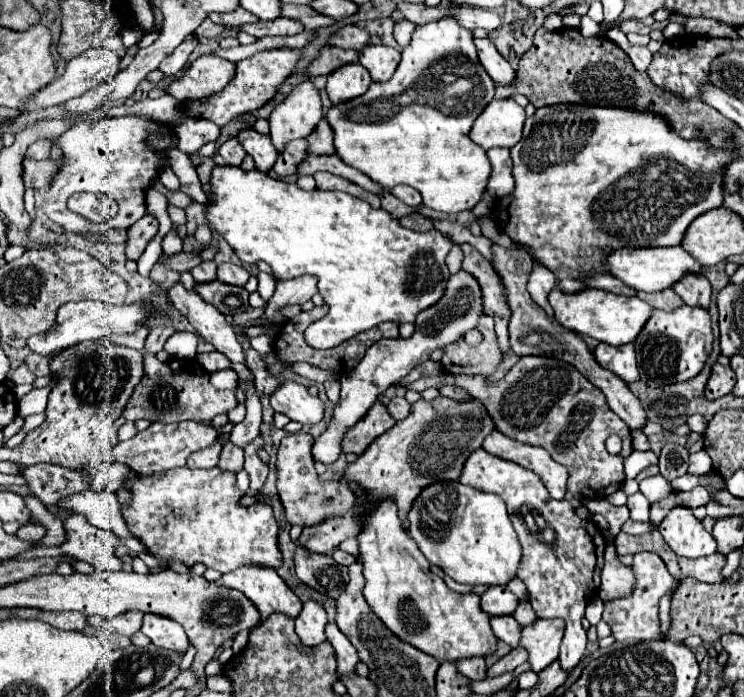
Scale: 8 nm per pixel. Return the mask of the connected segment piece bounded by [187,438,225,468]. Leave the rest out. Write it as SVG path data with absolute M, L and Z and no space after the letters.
M219 438L217 442L211 444L211 448L205 448L205 450L199 450L199 452L191 454L189 460L187 460L187 466L189 468L213 468L219 460L219 452L221 452L223 444L225 442Z

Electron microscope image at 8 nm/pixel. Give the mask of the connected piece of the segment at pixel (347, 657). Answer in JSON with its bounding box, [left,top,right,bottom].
[325,622,359,674]

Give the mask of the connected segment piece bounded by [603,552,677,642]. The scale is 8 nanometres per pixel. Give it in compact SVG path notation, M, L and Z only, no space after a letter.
M651 552L635 554L633 572L637 576L637 586L635 586L633 594L629 598L607 602L605 612L603 612L603 620L609 622L613 636L619 642L623 642L623 640L639 642L639 640L645 640L645 638L659 636L659 600L665 592L673 590L675 582L677 582L669 574L669 570L665 568L665 562L661 558L657 558L657 554L651 554Z

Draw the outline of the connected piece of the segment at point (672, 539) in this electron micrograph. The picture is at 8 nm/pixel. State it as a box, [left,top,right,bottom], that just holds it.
[659,508,717,558]

